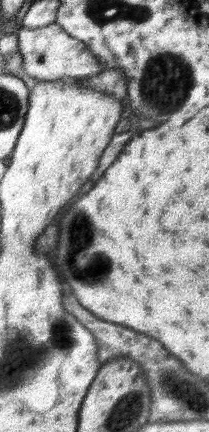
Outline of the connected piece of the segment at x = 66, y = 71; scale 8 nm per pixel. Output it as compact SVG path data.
M55 22L34 29L22 26L16 37L18 38L18 51L22 56L23 68L34 80L83 78L104 70L102 64L98 62L98 58L89 52L84 42L73 38Z

